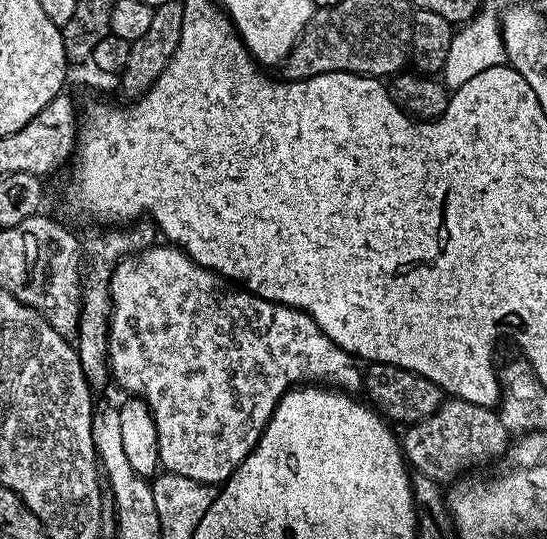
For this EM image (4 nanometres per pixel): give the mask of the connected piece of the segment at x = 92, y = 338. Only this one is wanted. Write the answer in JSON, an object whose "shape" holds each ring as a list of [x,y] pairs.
{"shape":[[[98,231],[102,232],[92,232],[88,237],[83,237],[82,240],[82,248],[86,253],[87,260],[86,279],[82,284],[80,330],[74,340],[74,347],[82,362],[84,377],[87,378],[89,385],[96,390],[110,384],[110,373],[108,371],[108,318],[112,310],[110,277],[113,267],[125,254],[139,253],[146,244],[144,236],[140,232]]]}

